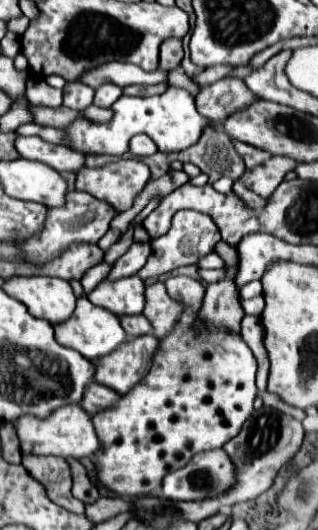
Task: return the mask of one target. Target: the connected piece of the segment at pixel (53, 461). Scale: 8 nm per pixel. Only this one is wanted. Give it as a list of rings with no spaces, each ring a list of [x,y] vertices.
[[[22,455],[22,465],[44,483],[50,499],[74,513],[84,513],[84,503],[72,495],[72,475],[70,465],[62,457],[44,457],[44,455]]]

